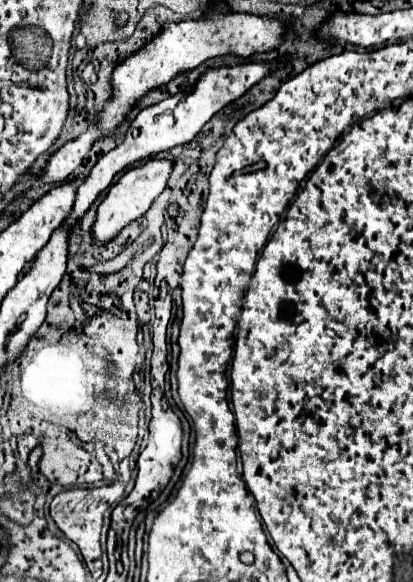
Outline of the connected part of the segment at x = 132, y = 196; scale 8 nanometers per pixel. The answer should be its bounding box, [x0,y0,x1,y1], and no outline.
[91,159,173,245]

